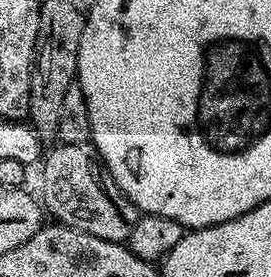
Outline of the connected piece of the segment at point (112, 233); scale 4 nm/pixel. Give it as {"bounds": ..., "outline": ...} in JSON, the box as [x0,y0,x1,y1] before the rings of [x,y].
{"bounds":[41,141,141,242],"outline":[[[86,141],[76,145],[60,144],[58,148],[48,148],[41,161],[42,208],[50,216],[52,213],[55,216],[52,218],[60,225],[85,231],[85,235],[97,235],[97,239],[126,242],[141,214],[139,208],[121,191],[121,187],[112,184],[109,189],[111,197],[107,194],[108,182],[105,180],[103,162],[99,160],[99,152],[95,144]]]}

